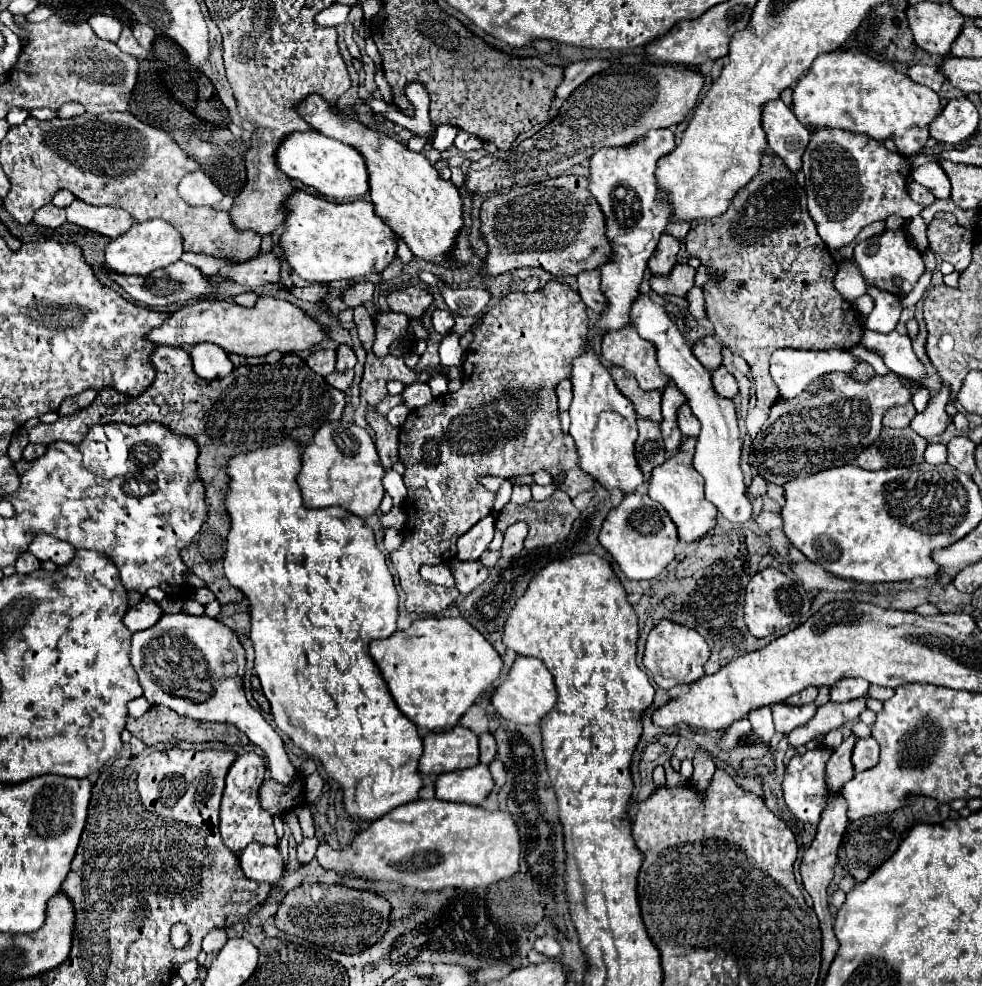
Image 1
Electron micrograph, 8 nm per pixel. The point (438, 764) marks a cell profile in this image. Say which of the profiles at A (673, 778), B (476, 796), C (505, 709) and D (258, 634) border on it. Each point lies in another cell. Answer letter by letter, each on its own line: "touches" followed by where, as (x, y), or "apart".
A: apart
B: touches (458, 770)
C: apart
D: touches (420, 756)

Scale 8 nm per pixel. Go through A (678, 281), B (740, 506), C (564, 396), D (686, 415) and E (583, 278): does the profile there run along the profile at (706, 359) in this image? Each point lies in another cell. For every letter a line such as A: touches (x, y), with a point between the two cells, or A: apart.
A: apart
B: touches (699, 361)
C: apart
D: apart
E: apart

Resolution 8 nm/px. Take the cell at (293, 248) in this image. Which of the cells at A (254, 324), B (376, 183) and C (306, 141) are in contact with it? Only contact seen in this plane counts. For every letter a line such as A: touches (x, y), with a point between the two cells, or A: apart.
A: apart
B: touches (382, 219)
C: touches (336, 199)

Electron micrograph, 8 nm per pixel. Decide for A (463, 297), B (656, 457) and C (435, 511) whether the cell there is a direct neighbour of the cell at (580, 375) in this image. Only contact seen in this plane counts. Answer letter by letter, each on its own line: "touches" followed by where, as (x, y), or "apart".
A: apart
B: touches (635, 453)
C: touches (578, 460)

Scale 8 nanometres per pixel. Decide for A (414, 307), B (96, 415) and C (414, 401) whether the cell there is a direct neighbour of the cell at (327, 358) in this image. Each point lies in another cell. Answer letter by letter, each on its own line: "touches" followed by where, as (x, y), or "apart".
A: apart
B: touches (313, 370)
C: apart

